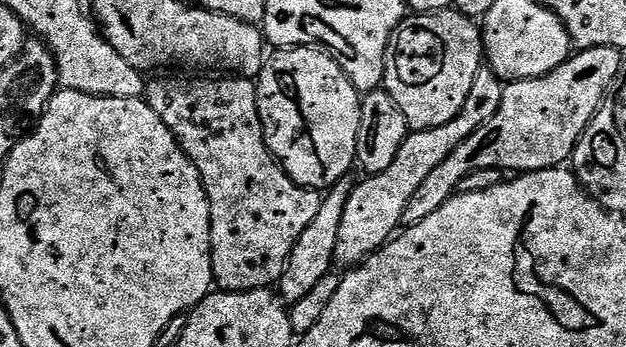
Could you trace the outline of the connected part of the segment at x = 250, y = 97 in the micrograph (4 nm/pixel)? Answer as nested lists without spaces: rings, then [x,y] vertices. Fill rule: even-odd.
[[[238,77],[211,78],[215,79],[205,79],[202,83],[176,83],[173,79],[157,79],[153,83],[152,80],[147,87],[147,102],[169,126],[205,182],[211,209],[214,284],[222,291],[269,289],[280,280],[307,225],[315,221],[323,195],[300,187],[270,153],[257,104],[256,82]]]

